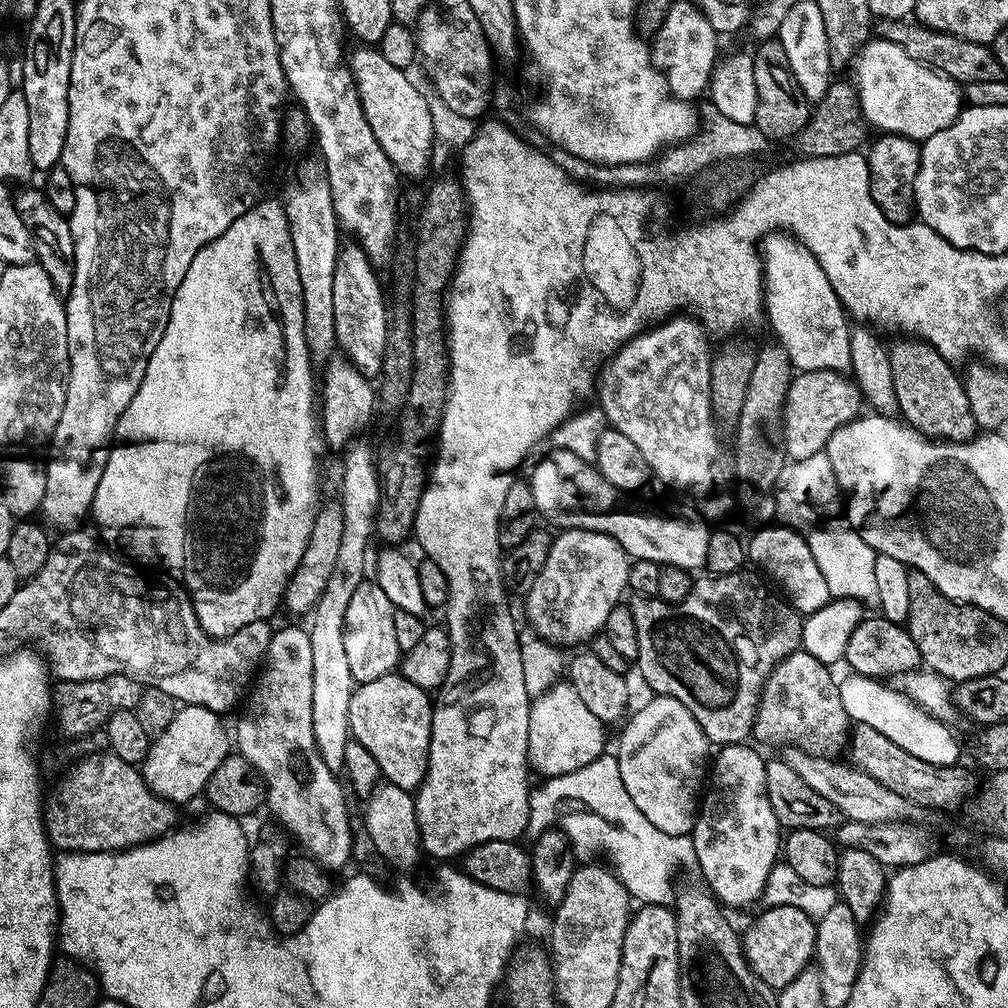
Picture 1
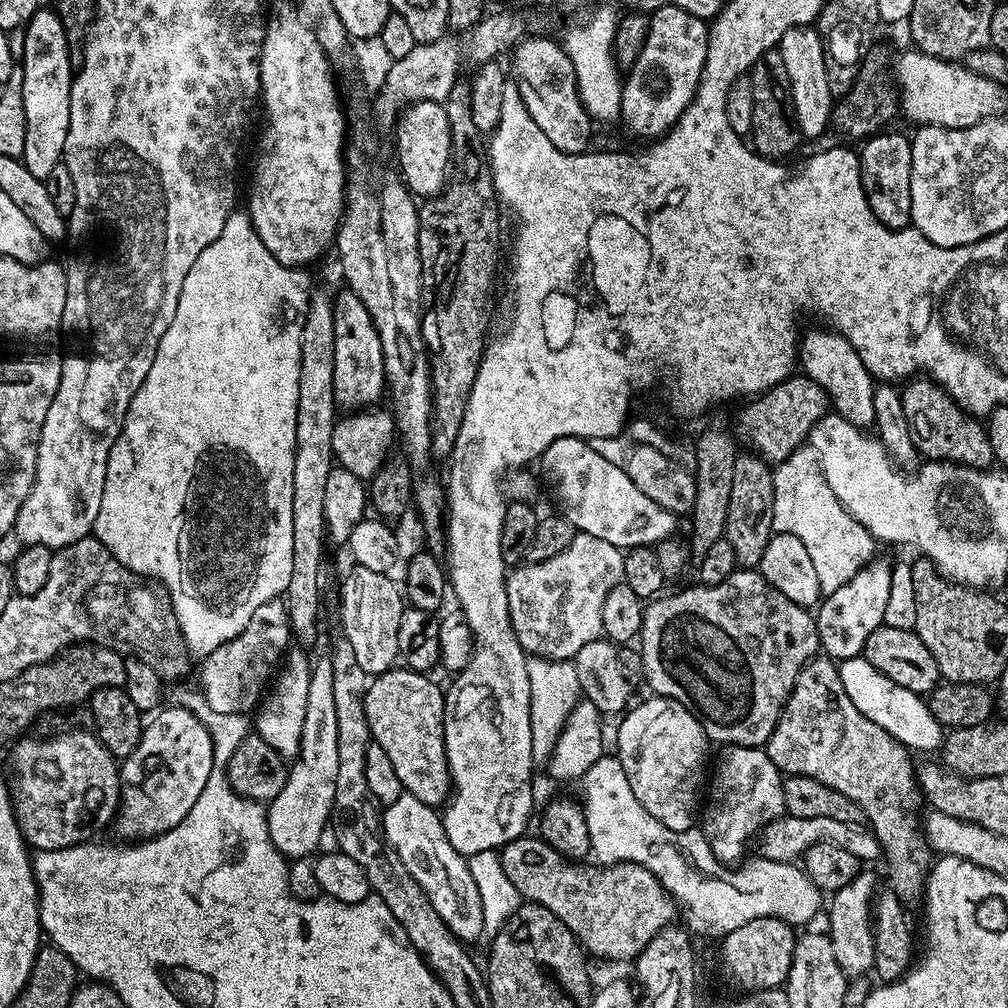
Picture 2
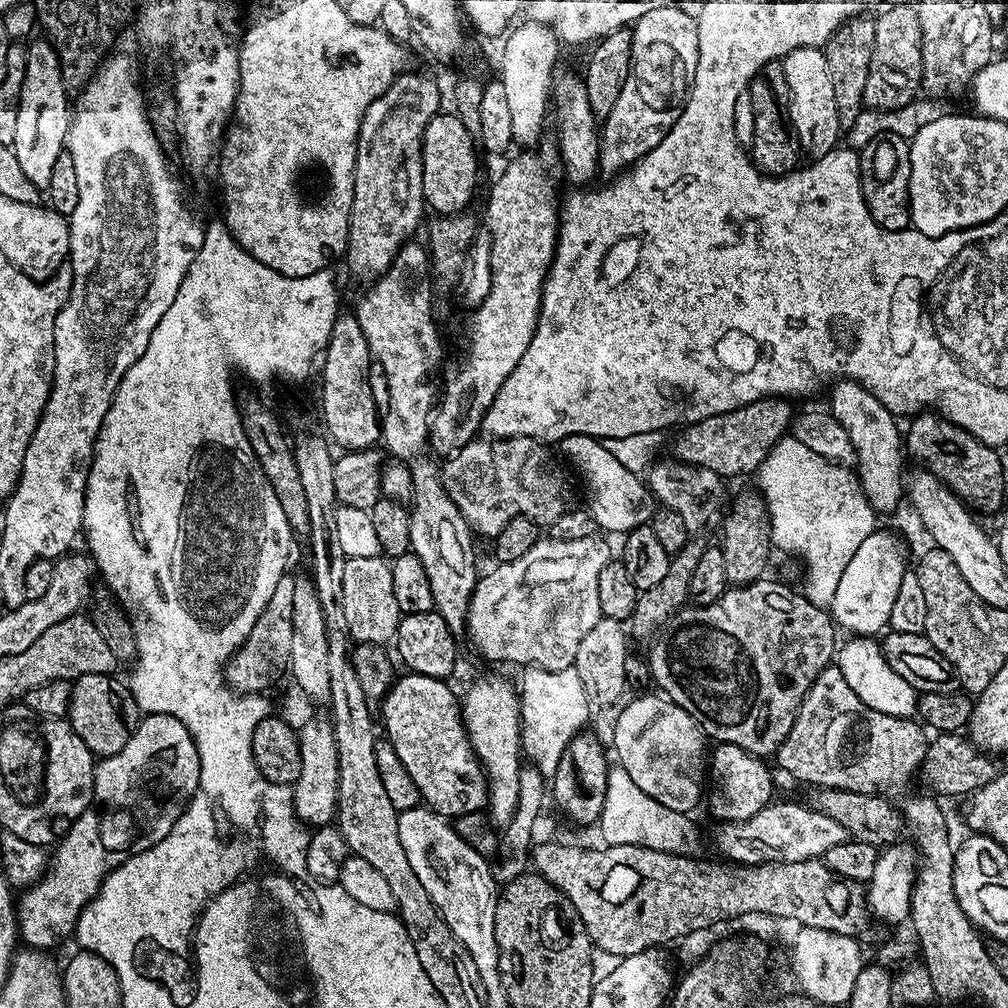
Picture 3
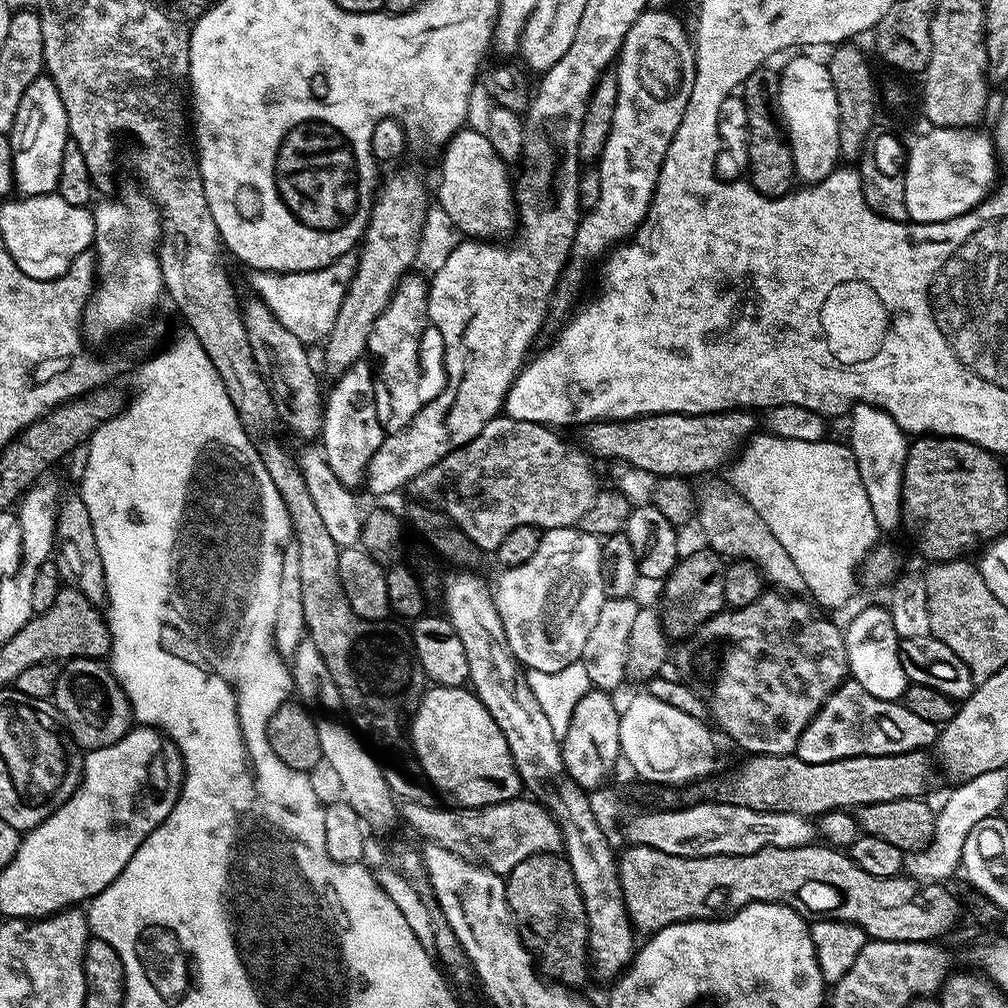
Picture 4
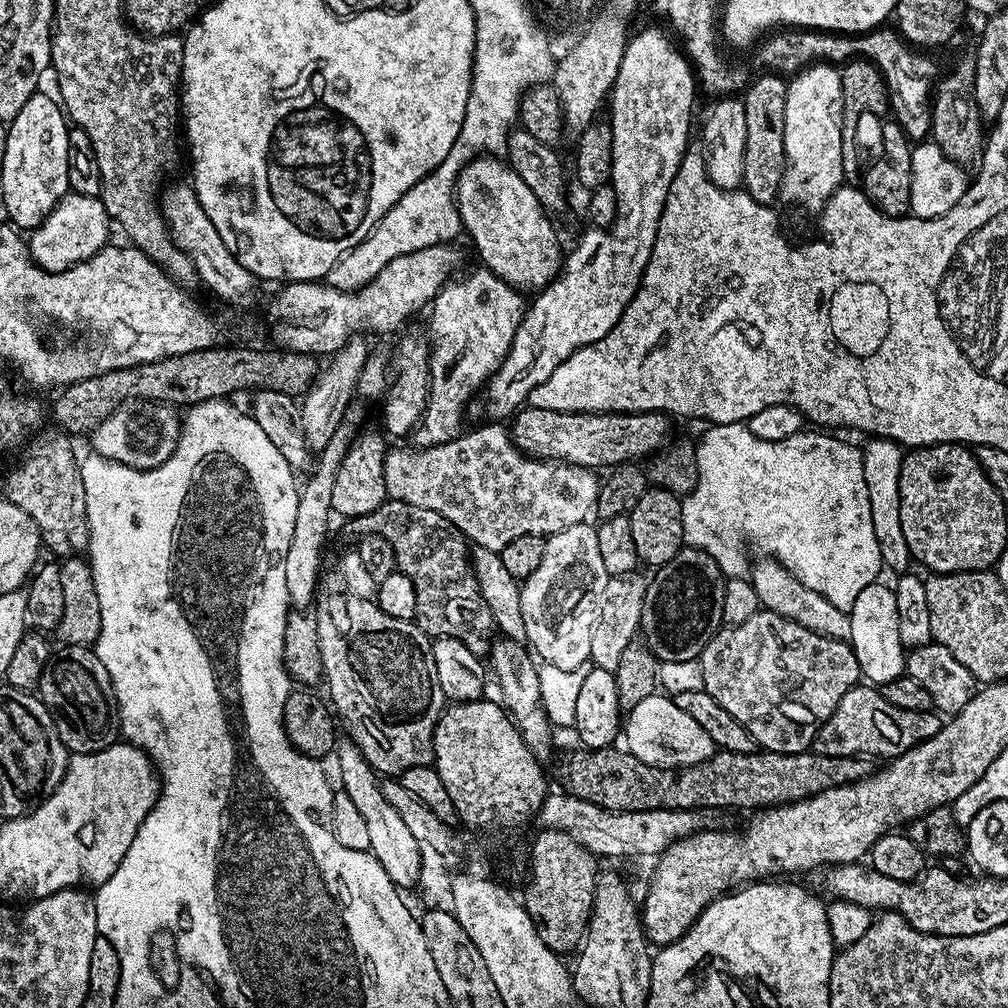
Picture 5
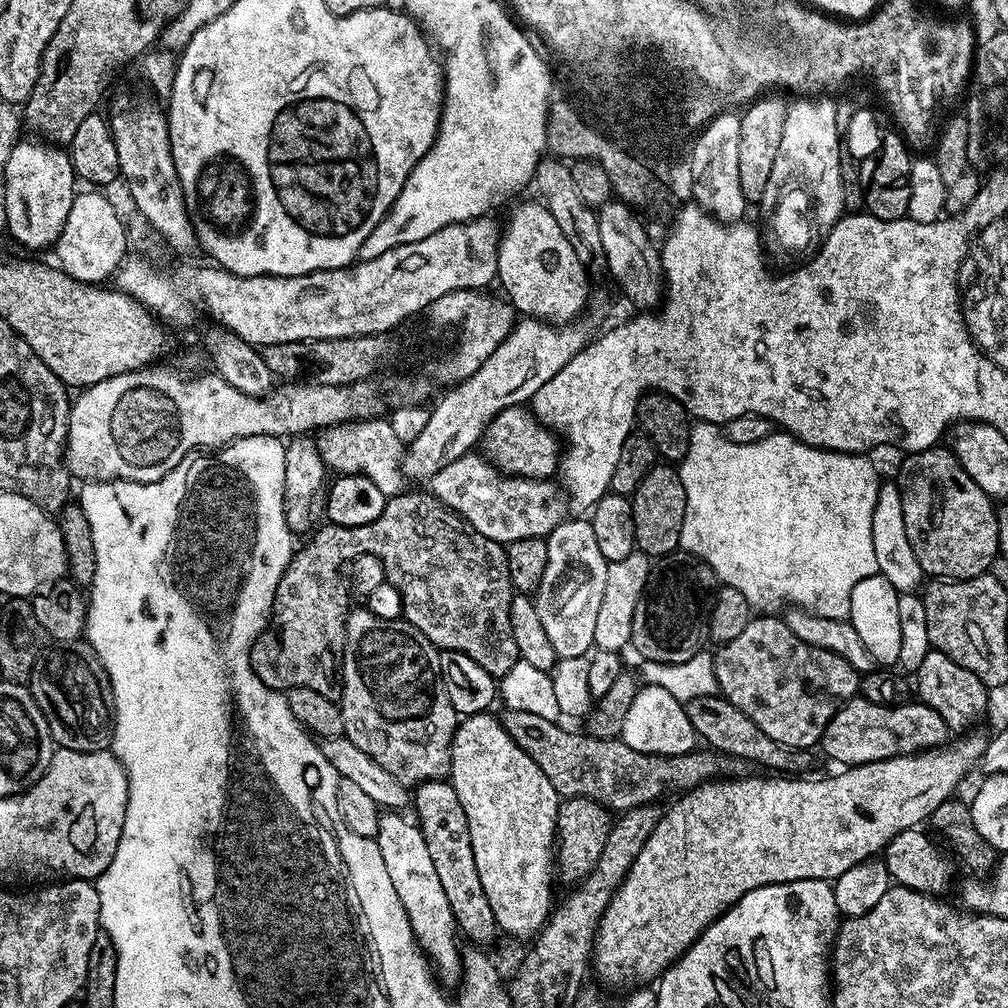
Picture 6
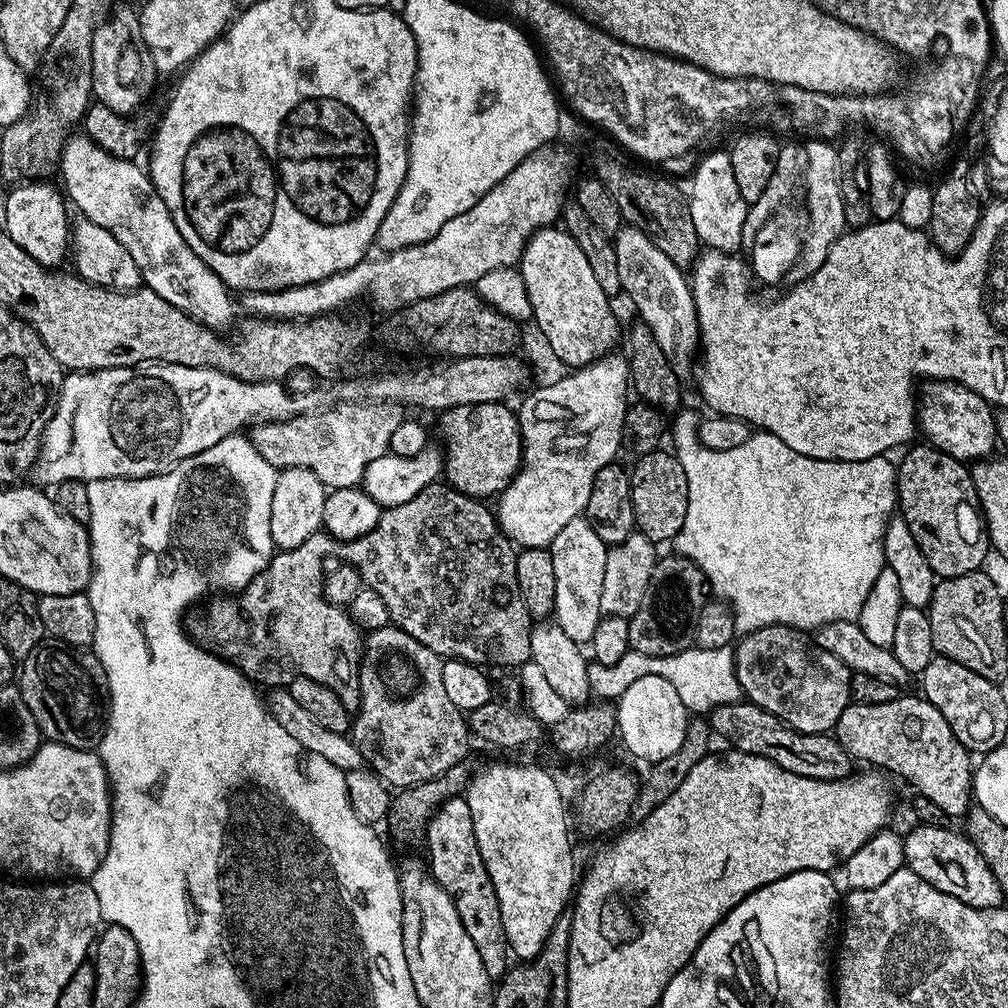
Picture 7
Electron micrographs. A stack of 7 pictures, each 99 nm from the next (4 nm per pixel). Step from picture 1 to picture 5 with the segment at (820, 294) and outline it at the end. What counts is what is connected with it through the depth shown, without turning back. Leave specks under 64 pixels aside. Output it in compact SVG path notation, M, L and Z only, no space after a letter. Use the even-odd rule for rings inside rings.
M872 438L867 441L868 445L863 445L864 473L866 474L866 486L870 490L870 522L874 522L874 535L878 537L878 550L884 559L885 569L893 568L896 574L904 574L909 571L908 564L913 563L912 552L906 546L906 534L902 534L902 518L900 517L900 495L898 494L898 478L902 470L904 452L901 445L895 440L883 438Z

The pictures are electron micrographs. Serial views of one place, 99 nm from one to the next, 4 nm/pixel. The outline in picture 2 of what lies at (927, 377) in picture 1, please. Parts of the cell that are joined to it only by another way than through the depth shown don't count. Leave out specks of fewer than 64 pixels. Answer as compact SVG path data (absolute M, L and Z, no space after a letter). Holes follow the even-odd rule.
M912 378L900 392L910 438L921 457L929 461L943 460L964 464L967 468L991 469L994 464L987 427L968 412L944 387L931 378ZM905 387L905 388L904 388Z

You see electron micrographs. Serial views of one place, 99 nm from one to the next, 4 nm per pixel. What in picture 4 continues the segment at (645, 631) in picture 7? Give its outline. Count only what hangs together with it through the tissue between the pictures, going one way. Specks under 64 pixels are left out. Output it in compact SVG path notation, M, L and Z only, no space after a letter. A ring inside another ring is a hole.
M703 550L692 552L677 563L668 577L663 581L664 608L659 609L664 623L664 633L670 638L687 638L700 628L712 616L717 616L725 607L724 570L725 561L719 552Z

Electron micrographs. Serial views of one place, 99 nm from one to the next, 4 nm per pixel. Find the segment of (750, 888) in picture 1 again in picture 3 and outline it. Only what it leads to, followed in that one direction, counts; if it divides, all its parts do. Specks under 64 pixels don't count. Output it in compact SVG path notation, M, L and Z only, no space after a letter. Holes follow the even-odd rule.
M717 743L715 747L710 752L710 787L706 792L706 804L708 800L708 808L717 816L717 821L745 820L773 803L772 772L761 757L733 744Z

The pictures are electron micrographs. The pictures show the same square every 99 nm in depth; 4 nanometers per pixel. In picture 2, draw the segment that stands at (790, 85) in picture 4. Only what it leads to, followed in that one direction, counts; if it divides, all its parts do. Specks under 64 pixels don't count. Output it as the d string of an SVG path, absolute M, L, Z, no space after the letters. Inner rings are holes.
M797 26L783 35L779 42L783 65L786 66L787 77L792 83L792 101L795 106L796 121L801 135L805 138L816 138L829 129L832 110L836 97L830 94L827 51L825 41L815 29Z

